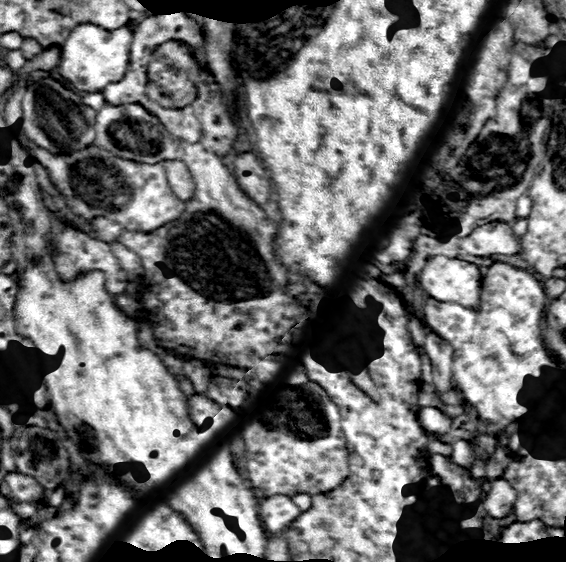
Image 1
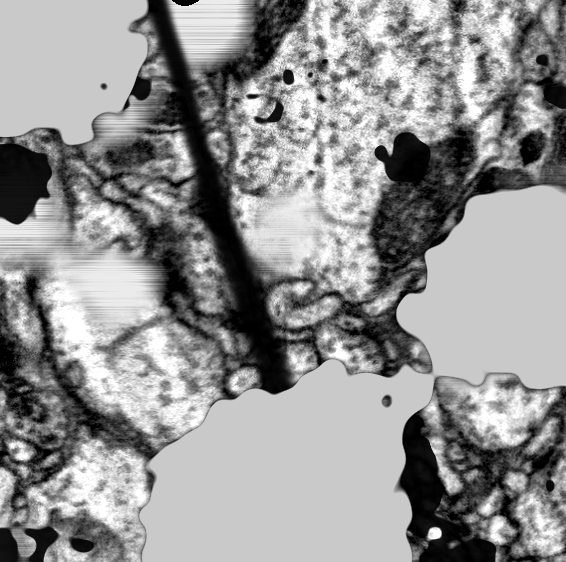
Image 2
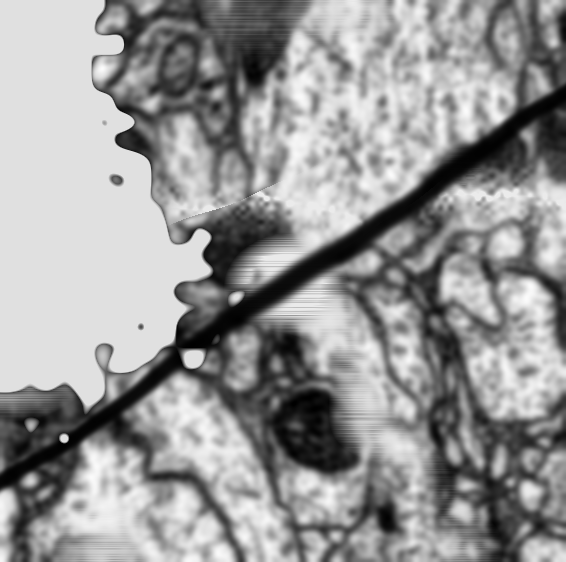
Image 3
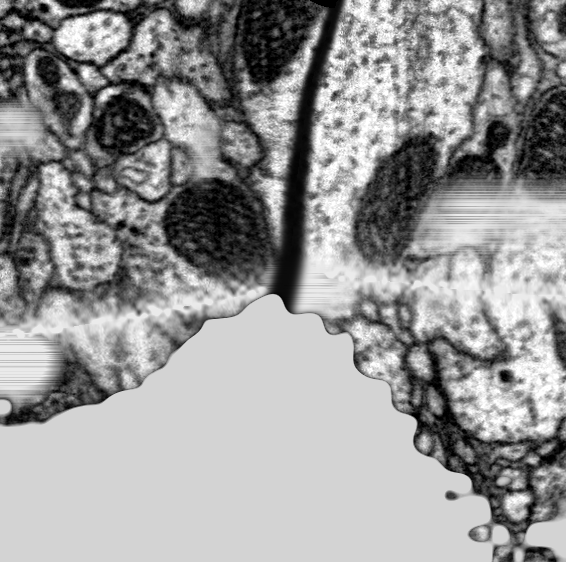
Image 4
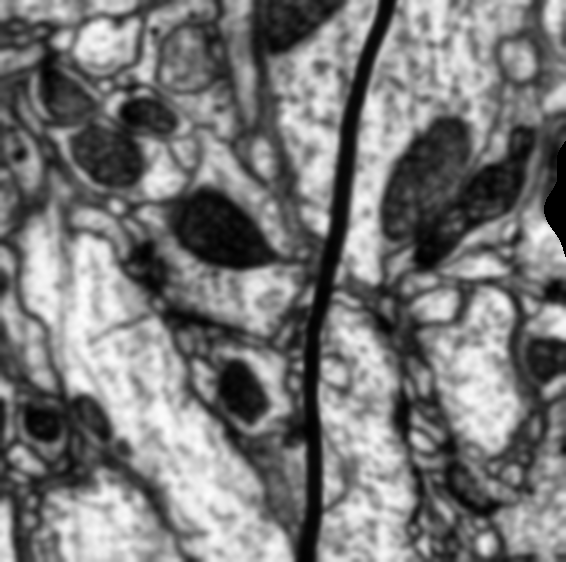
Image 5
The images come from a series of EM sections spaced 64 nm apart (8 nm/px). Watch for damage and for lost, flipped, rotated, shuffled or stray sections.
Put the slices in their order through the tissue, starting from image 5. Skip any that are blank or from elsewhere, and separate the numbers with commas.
5, 1, 2, 3, 4

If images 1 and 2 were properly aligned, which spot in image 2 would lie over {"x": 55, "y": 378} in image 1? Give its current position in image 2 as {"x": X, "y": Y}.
{"x": 63, "y": 350}

